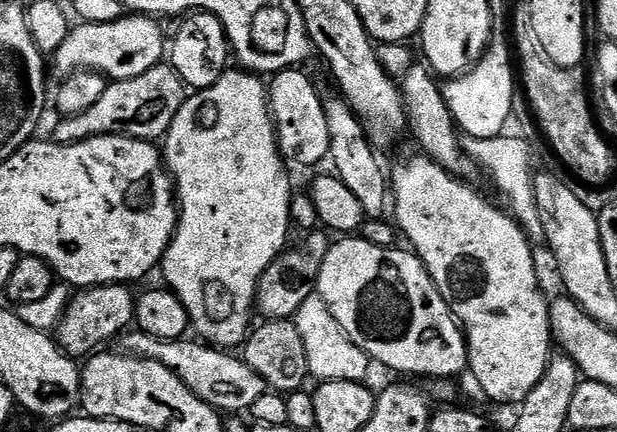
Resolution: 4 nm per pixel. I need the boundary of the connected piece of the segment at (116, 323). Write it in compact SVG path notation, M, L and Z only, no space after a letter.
M104 283L100 287L88 287L82 290L79 290L77 293L71 294L69 296L68 302L66 304L66 308L64 309L64 313L60 317L60 321L58 322L58 326L56 328L56 342L59 347L62 348L63 351L66 352L67 355L71 357L79 357L78 355L82 355L81 357L89 357L95 352L99 350L98 347L101 345L101 343L106 342L108 339L112 339L115 337L115 339L118 336L121 336L123 332L127 330L133 324L134 322L134 300L136 298L135 292L130 292L131 288L129 286L123 285L121 283Z

